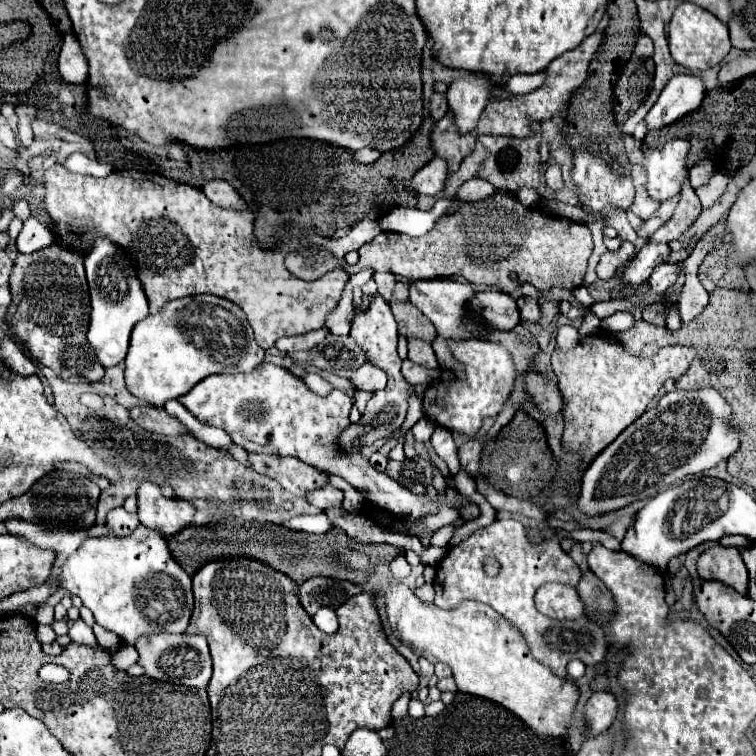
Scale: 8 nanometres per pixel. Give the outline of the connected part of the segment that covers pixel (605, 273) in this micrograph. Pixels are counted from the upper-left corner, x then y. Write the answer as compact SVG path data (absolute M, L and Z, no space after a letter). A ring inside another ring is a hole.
M623 242L617 252L605 252L597 264L597 270L595 270L597 276L601 280L615 278L627 266L627 262L633 258L633 254L635 254L635 248L631 242Z

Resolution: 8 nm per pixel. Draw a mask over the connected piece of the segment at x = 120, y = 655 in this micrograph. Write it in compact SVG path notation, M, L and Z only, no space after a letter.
M121 646L121 650L113 658L113 664L121 670L127 670L129 666L133 666L137 662L137 658L139 658L139 654L133 646Z

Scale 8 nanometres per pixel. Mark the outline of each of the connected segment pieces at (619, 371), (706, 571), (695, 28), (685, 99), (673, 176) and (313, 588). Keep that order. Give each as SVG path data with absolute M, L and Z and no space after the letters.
M603 330L583 338L573 350L555 350L553 372L565 400L563 448L581 454L581 470L607 448L629 424L633 424L657 396L667 378L681 378L695 358L695 348L665 346L655 358L635 358Z
M721 544L707 548L697 560L697 572L703 580L719 580L739 594L747 594L747 568L737 548L725 548Z
M681 2L675 8L673 18L669 22L669 50L679 66L685 66L689 70L707 70L723 62L723 58L729 54L731 50L729 30L717 16L703 10L701 6L695 6L691 2Z
M691 74L673 76L671 82L663 88L659 100L645 116L647 130L659 130L663 126L673 124L681 116L693 112L703 102L705 88L701 78Z
M675 138L667 142L661 150L645 152L645 170L647 170L647 190L655 200L667 200L681 192L683 182L687 180L685 158L689 154L689 142Z
M315 576L305 580L299 586L299 598L303 608L313 616L319 608L329 606L329 608L339 608L343 602L347 602L351 596L359 594L363 588L359 584L347 582L347 580L337 580L337 578L327 578L327 576Z

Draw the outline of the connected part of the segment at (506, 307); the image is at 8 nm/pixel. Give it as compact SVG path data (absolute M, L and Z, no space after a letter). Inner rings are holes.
M475 292L469 310L479 314L491 328L513 330L519 324L519 310L515 300L505 292Z

